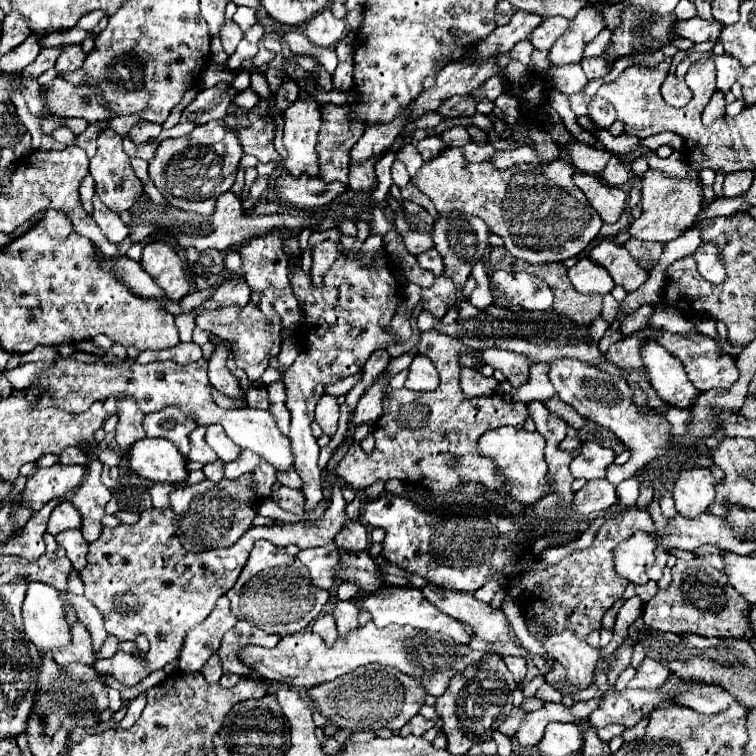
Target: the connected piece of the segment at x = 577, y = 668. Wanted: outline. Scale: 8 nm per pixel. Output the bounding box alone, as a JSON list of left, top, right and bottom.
[542,632,598,690]

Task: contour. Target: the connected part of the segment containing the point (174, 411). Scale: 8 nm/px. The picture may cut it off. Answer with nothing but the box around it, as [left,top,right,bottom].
[144,408,196,456]

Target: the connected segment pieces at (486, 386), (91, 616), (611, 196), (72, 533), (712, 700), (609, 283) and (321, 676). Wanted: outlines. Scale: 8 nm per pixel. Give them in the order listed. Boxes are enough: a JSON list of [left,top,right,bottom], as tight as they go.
[[460,368,498,400],[62,594,108,650],[574,172,628,224],[56,530,88,572],[662,676,734,714],[568,258,614,294],[240,620,484,696]]

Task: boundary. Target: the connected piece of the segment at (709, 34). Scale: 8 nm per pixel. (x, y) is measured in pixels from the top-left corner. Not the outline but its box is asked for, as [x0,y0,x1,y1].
[676,16,724,42]

